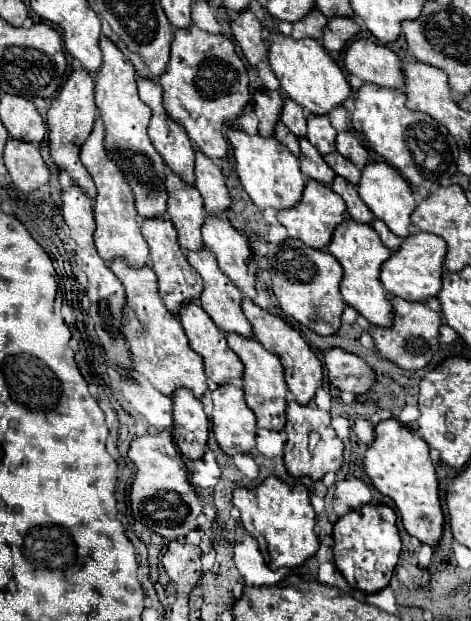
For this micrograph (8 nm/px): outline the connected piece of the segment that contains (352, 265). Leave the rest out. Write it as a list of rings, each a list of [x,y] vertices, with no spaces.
[[[346,219],[342,221],[334,235],[332,235],[332,241],[328,245],[328,251],[340,261],[340,265],[344,267],[344,277],[342,277],[342,283],[340,283],[340,291],[342,291],[342,297],[344,301],[354,307],[358,313],[364,315],[364,319],[368,319],[370,323],[376,323],[376,325],[390,325],[392,321],[392,307],[386,299],[386,291],[380,283],[380,265],[390,257],[390,249],[380,241],[378,233],[366,225],[366,223],[358,223],[356,219]]]

